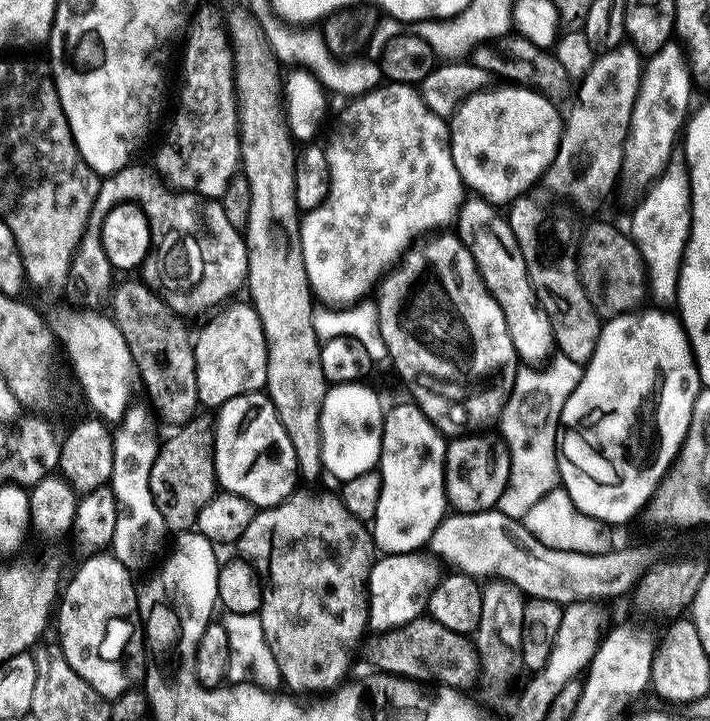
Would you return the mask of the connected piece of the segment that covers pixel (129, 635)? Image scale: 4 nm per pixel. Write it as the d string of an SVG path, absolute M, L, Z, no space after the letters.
M97 554L79 561L80 569L72 581L67 581L62 595L58 600L58 615L54 624L60 627L58 647L64 652L64 657L98 694L111 702L122 694L137 687L144 676L144 652L146 653L146 637L140 615L140 598L137 581L132 581L133 569L122 566L118 558L111 554Z

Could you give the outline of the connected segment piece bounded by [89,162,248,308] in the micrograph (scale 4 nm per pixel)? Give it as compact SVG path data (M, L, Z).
M133 162L113 176L103 177L89 220L104 220L109 210L119 204L140 205L148 216L148 225L152 231L152 249L144 259L142 276L149 288L165 297L177 296L192 308L204 308L207 304L216 304L219 300L226 299L239 288L241 291L248 278L248 241L230 222L230 218L226 218L223 203L195 194L177 194L151 167L148 168L143 168L139 162Z

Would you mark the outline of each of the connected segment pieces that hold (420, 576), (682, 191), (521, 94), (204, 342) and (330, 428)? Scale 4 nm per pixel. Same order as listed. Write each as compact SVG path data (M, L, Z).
M407 552L397 556L381 555L368 579L368 626L373 633L406 626L406 622L425 615L428 596L442 579L441 565L431 555Z
M683 151L672 153L666 170L644 195L644 201L632 216L630 235L644 260L651 295L672 302L676 299L676 283L680 277L680 267L684 265L688 236L692 232L692 191Z
M489 86L483 92L475 92L470 94L470 98L466 98L460 104L460 107L452 113L450 117L450 127L448 130L448 137L450 138L450 150L454 158L454 166L458 166L458 174L462 178L465 189L471 190L472 188L477 197L482 200L489 200L492 204L497 206L511 205L513 200L518 199L519 196L525 195L536 184L536 179L540 175L547 173L549 169L555 165L556 155L560 153L560 135L564 132L564 120L562 119L562 112L555 108L553 101L549 99L543 91L537 90L532 86L523 86L524 88L495 88Z
M251 303L236 304L210 321L195 337L195 378L203 407L219 409L230 398L261 391L266 386L269 366L265 328Z
M356 381L331 385L323 398L320 429L324 469L338 482L373 471L378 465L384 434L385 405L369 383Z

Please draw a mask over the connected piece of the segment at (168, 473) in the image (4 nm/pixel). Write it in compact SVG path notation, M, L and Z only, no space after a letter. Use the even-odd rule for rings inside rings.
M189 422L168 441L159 445L156 461L150 470L150 488L158 510L166 522L169 533L179 534L195 529L200 511L218 491L216 483L216 462L212 453L214 428L211 423Z

